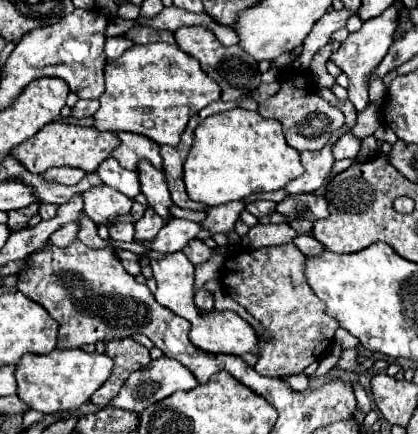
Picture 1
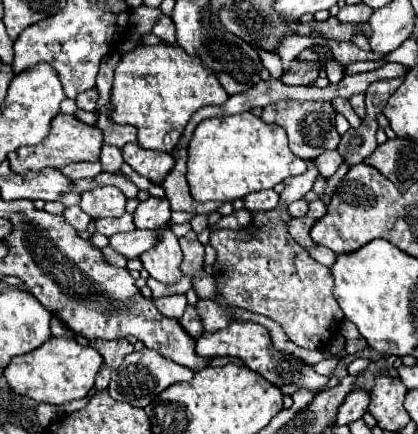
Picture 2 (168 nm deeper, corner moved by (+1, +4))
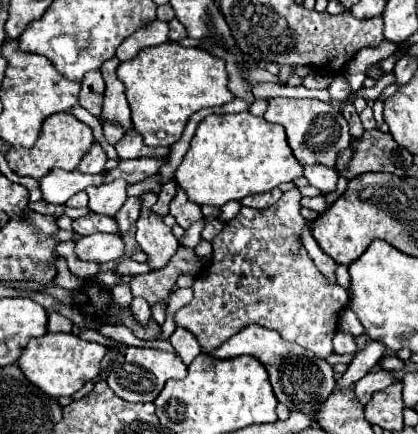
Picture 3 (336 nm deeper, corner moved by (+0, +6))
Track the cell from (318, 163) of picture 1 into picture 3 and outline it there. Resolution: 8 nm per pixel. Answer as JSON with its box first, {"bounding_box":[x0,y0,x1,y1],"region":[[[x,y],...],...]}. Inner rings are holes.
{"bounding_box":[175,188,349,358],"region":[[[291,188],[283,192],[279,202],[265,210],[245,208],[241,206],[239,214],[227,222],[227,226],[215,236],[213,258],[209,266],[195,278],[193,292],[195,298],[183,306],[175,314],[177,326],[191,330],[201,344],[201,350],[213,350],[237,334],[241,328],[249,324],[261,324],[265,328],[277,330],[283,340],[295,342],[307,350],[311,350],[317,358],[327,358],[333,352],[333,336],[337,332],[339,312],[347,306],[349,294],[337,282],[327,282],[319,268],[311,262],[311,256],[301,244],[301,230],[305,226],[305,218],[301,216],[301,192],[299,188]]]}

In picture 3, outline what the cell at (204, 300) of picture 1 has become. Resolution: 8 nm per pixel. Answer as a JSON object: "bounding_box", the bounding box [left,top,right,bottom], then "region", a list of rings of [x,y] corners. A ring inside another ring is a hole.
{"bounding_box":[169,328,201,366],"region":[[[177,328],[177,330],[171,334],[169,342],[173,344],[173,348],[177,350],[177,354],[181,356],[181,360],[183,360],[187,366],[201,354],[201,346],[199,346],[197,338],[195,338],[189,330]]]}

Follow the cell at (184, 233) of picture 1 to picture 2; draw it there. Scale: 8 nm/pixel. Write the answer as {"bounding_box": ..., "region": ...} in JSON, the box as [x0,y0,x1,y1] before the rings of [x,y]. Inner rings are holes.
{"bounding_box":[108,230,158,258],"region":[[[132,230],[126,234],[114,234],[108,238],[110,248],[114,248],[124,258],[138,258],[142,252],[156,244],[158,230]]]}

